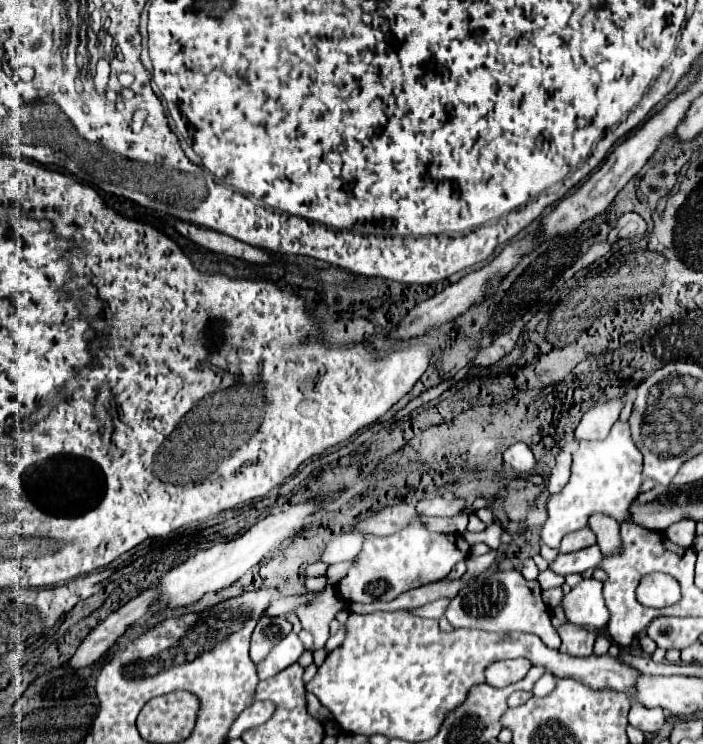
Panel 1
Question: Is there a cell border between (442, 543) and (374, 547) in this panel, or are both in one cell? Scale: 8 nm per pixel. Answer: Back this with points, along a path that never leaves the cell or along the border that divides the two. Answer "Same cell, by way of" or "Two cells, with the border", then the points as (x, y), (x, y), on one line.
Same cell, by way of (425, 559), (400, 558), (372, 550)

